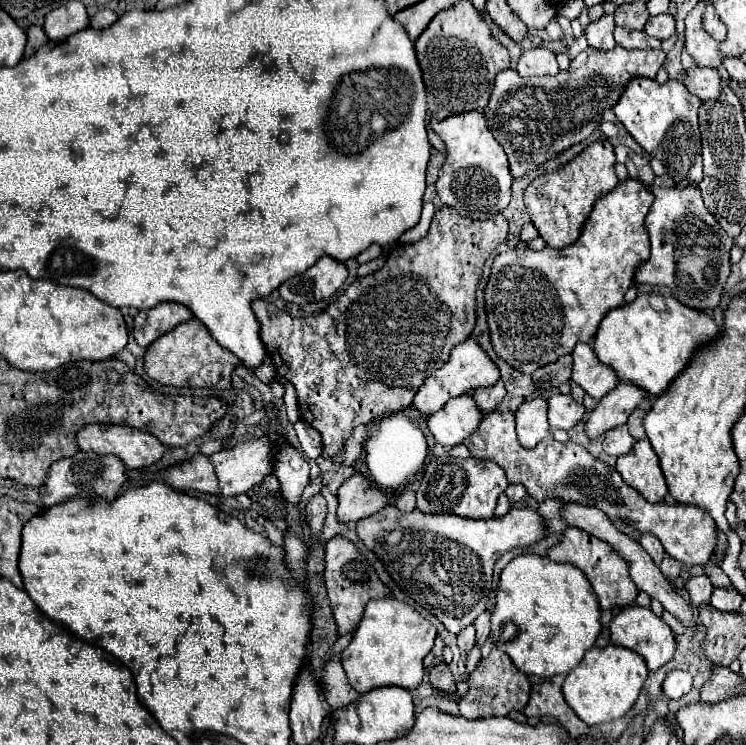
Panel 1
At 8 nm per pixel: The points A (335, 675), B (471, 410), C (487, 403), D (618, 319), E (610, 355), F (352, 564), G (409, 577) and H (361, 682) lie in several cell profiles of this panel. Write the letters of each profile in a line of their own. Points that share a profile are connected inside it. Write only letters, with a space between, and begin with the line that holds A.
A
B
C
D E
F
G
H

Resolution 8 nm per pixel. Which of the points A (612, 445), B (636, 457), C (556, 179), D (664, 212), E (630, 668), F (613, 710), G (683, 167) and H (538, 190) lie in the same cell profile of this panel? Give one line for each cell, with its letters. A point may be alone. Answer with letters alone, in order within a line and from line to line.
A
B
C H
D
E F
G

